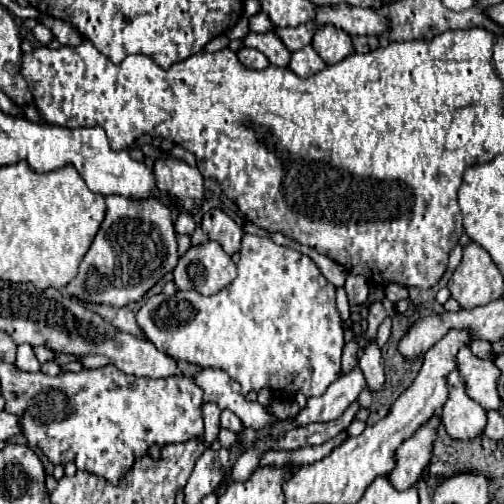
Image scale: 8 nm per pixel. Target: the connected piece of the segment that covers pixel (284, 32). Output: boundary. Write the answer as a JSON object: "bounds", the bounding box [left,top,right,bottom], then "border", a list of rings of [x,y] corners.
{"bounds":[276,25,314,51],"border":[[[298,25],[298,29],[276,29],[276,35],[282,39],[282,43],[286,45],[288,51],[298,51],[306,45],[310,45],[312,35],[314,35],[314,27],[308,25]]]}

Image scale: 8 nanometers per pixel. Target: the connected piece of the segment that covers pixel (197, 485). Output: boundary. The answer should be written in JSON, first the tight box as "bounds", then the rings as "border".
{"bounds":[184,447,230,503],"border":[[[224,447],[218,451],[206,449],[202,453],[202,457],[196,461],[194,471],[184,487],[184,501],[188,503],[188,493],[196,501],[214,493],[226,473],[226,469],[228,469],[228,459],[230,459],[230,451]]]}

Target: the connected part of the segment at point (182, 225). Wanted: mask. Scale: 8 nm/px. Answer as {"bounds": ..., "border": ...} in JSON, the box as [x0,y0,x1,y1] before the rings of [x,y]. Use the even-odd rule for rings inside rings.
{"bounds":[174,215,196,235],"border":[[[178,215],[176,221],[174,221],[174,227],[176,227],[176,233],[184,233],[184,235],[192,235],[192,231],[196,229],[196,219],[194,215]]]}

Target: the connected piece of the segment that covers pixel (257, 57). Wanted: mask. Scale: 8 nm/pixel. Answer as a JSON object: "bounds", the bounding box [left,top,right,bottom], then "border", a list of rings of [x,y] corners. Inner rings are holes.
{"bounds":[238,47,270,69],"border":[[[242,47],[238,51],[238,59],[242,61],[242,65],[246,65],[250,69],[266,69],[270,65],[264,53],[260,53],[256,49],[250,49],[250,47]]]}

